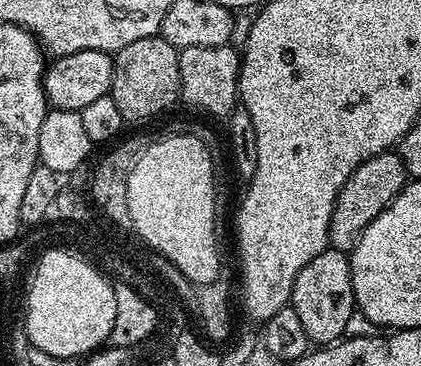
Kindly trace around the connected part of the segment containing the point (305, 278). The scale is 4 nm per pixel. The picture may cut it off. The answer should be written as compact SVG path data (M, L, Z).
M327 248L304 264L294 280L288 304L300 318L300 325L311 343L324 347L339 341L348 328L349 317L356 311L347 251Z

